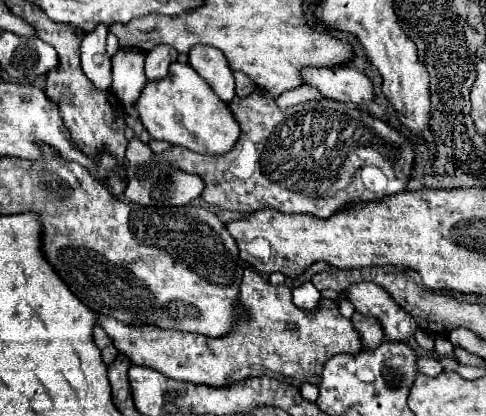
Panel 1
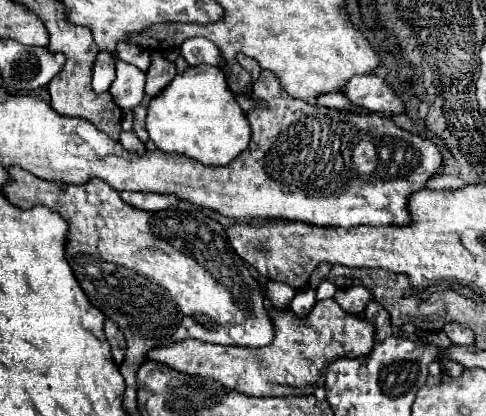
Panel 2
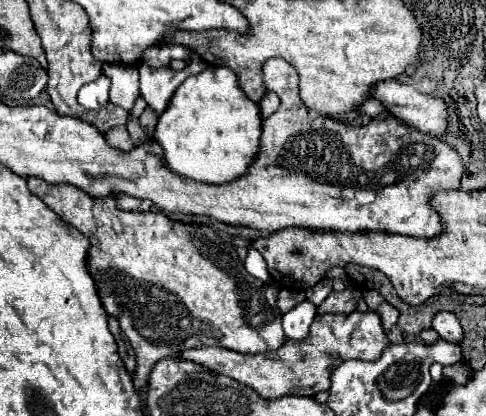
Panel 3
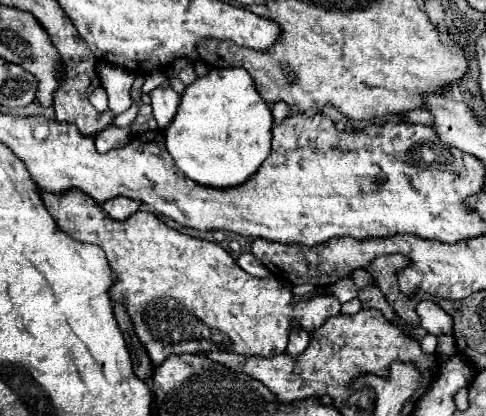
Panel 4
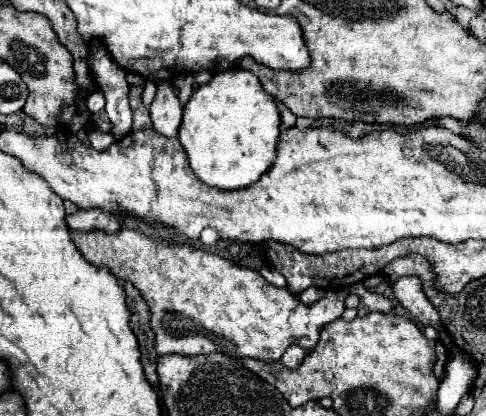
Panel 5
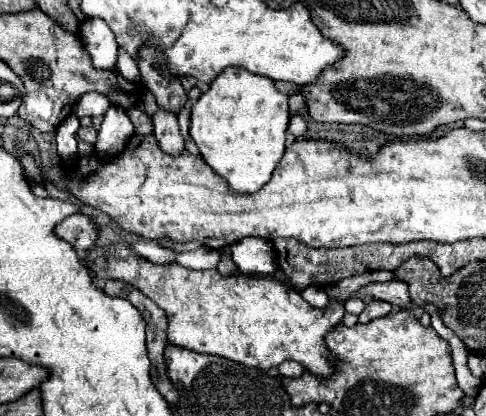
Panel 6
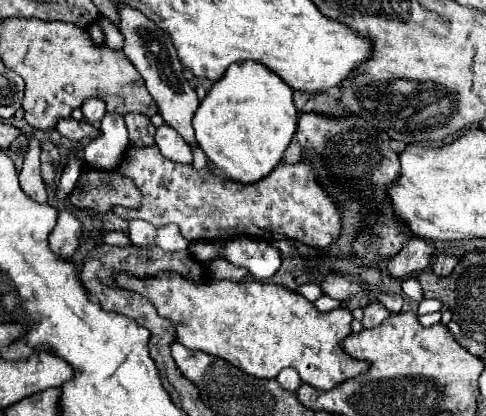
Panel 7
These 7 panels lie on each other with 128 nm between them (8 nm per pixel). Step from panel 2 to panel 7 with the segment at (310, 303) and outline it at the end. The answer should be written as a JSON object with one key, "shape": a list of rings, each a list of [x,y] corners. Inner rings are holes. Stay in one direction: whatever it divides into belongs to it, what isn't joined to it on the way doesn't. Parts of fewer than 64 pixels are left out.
{"shape":[[[292,368],[280,372],[276,380],[278,380],[280,386],[282,386],[284,390],[288,390],[288,392],[296,392],[298,386],[300,386],[300,376],[296,376],[296,372],[292,372]]]}

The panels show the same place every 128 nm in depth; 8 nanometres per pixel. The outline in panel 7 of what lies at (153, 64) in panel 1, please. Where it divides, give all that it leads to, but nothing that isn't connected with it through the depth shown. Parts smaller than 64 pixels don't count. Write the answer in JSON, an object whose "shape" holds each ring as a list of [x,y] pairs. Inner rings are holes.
{"shape":[[[162,124],[156,130],[156,146],[166,158],[174,162],[182,162],[182,164],[192,162],[192,148],[178,136],[174,128],[168,128],[168,124]]]}

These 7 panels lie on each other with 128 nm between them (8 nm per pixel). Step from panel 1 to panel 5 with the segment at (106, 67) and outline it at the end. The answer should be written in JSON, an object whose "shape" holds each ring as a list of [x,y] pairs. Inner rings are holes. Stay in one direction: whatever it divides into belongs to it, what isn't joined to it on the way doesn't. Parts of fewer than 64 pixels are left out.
{"shape":[[[100,90],[92,92],[92,94],[86,98],[86,106],[88,106],[88,110],[90,110],[92,114],[102,112],[102,110],[104,110],[104,94],[102,94]]]}

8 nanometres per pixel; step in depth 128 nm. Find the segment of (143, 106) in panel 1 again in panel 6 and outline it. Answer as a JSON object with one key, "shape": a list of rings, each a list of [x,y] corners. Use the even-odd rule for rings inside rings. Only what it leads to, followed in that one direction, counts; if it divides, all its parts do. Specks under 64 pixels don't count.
{"shape":[[[226,68],[220,72],[220,76],[210,84],[208,92],[200,96],[200,100],[192,106],[190,114],[190,136],[200,148],[200,154],[204,162],[220,174],[232,190],[236,192],[256,192],[262,188],[280,158],[284,156],[284,144],[286,144],[286,128],[290,122],[290,108],[288,108],[288,96],[282,94],[276,88],[276,82],[272,78],[264,78],[260,74],[252,74],[246,68]]]}

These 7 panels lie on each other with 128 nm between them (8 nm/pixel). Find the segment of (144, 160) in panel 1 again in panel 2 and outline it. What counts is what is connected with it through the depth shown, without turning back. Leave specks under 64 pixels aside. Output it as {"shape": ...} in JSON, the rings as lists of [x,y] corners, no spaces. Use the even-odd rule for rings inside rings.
{"shape":[[[120,132],[120,144],[128,150],[128,152],[132,152],[132,154],[140,154],[140,152],[144,152],[144,144],[138,140],[138,136],[134,134],[134,132]]]}

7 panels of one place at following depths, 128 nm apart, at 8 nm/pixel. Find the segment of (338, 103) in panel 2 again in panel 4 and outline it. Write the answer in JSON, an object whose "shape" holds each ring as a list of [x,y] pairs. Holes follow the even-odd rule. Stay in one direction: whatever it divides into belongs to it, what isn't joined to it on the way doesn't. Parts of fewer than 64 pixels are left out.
{"shape":[[[428,110],[408,112],[408,114],[406,114],[406,120],[408,120],[408,122],[422,122],[422,124],[426,124],[426,126],[432,126],[432,124],[434,124],[434,116],[432,116]]]}

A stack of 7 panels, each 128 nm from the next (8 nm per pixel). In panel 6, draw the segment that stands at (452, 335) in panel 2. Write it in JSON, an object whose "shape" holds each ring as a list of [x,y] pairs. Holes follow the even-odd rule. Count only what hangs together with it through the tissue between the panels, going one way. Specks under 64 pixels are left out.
{"shape":[[[394,280],[394,282],[384,282],[384,284],[366,284],[360,290],[360,296],[372,296],[376,300],[384,300],[388,304],[400,306],[400,308],[410,308],[412,300],[408,296],[408,284]]]}

